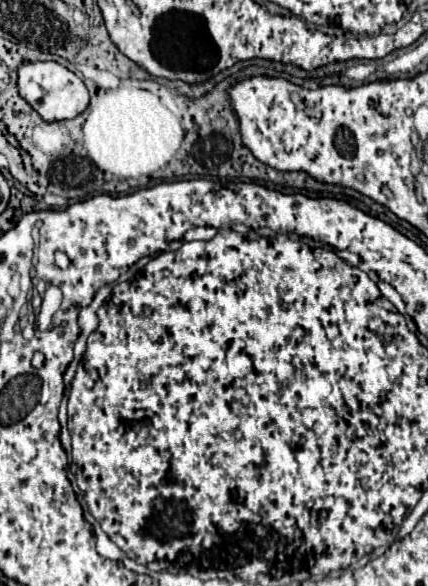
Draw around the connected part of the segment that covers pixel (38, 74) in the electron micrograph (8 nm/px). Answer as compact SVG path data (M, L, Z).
M32 62L32 64L24 64L18 70L18 86L20 86L22 98L46 122L76 118L90 104L90 96L88 96L88 90L86 90L84 82L74 72L70 72L68 68L60 66L58 62Z

